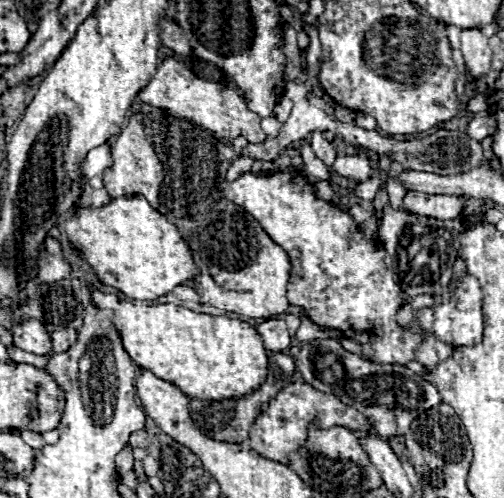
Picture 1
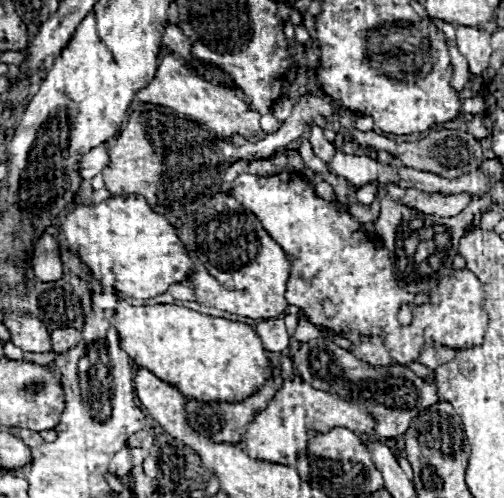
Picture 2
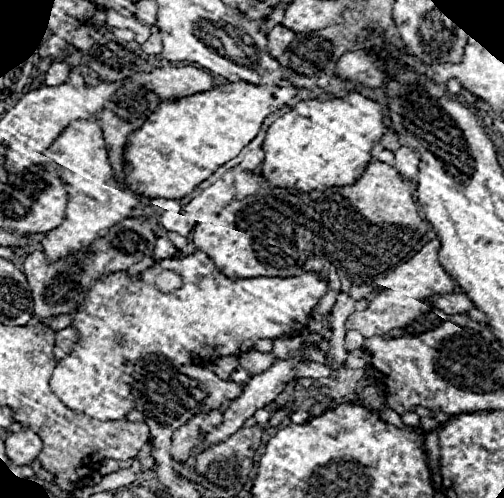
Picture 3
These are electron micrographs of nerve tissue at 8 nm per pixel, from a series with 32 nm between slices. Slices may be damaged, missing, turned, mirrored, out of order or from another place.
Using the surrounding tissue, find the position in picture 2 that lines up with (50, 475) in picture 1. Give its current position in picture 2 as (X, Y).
(50, 475)

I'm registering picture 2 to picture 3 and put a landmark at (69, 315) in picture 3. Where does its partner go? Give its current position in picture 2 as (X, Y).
(413, 369)

